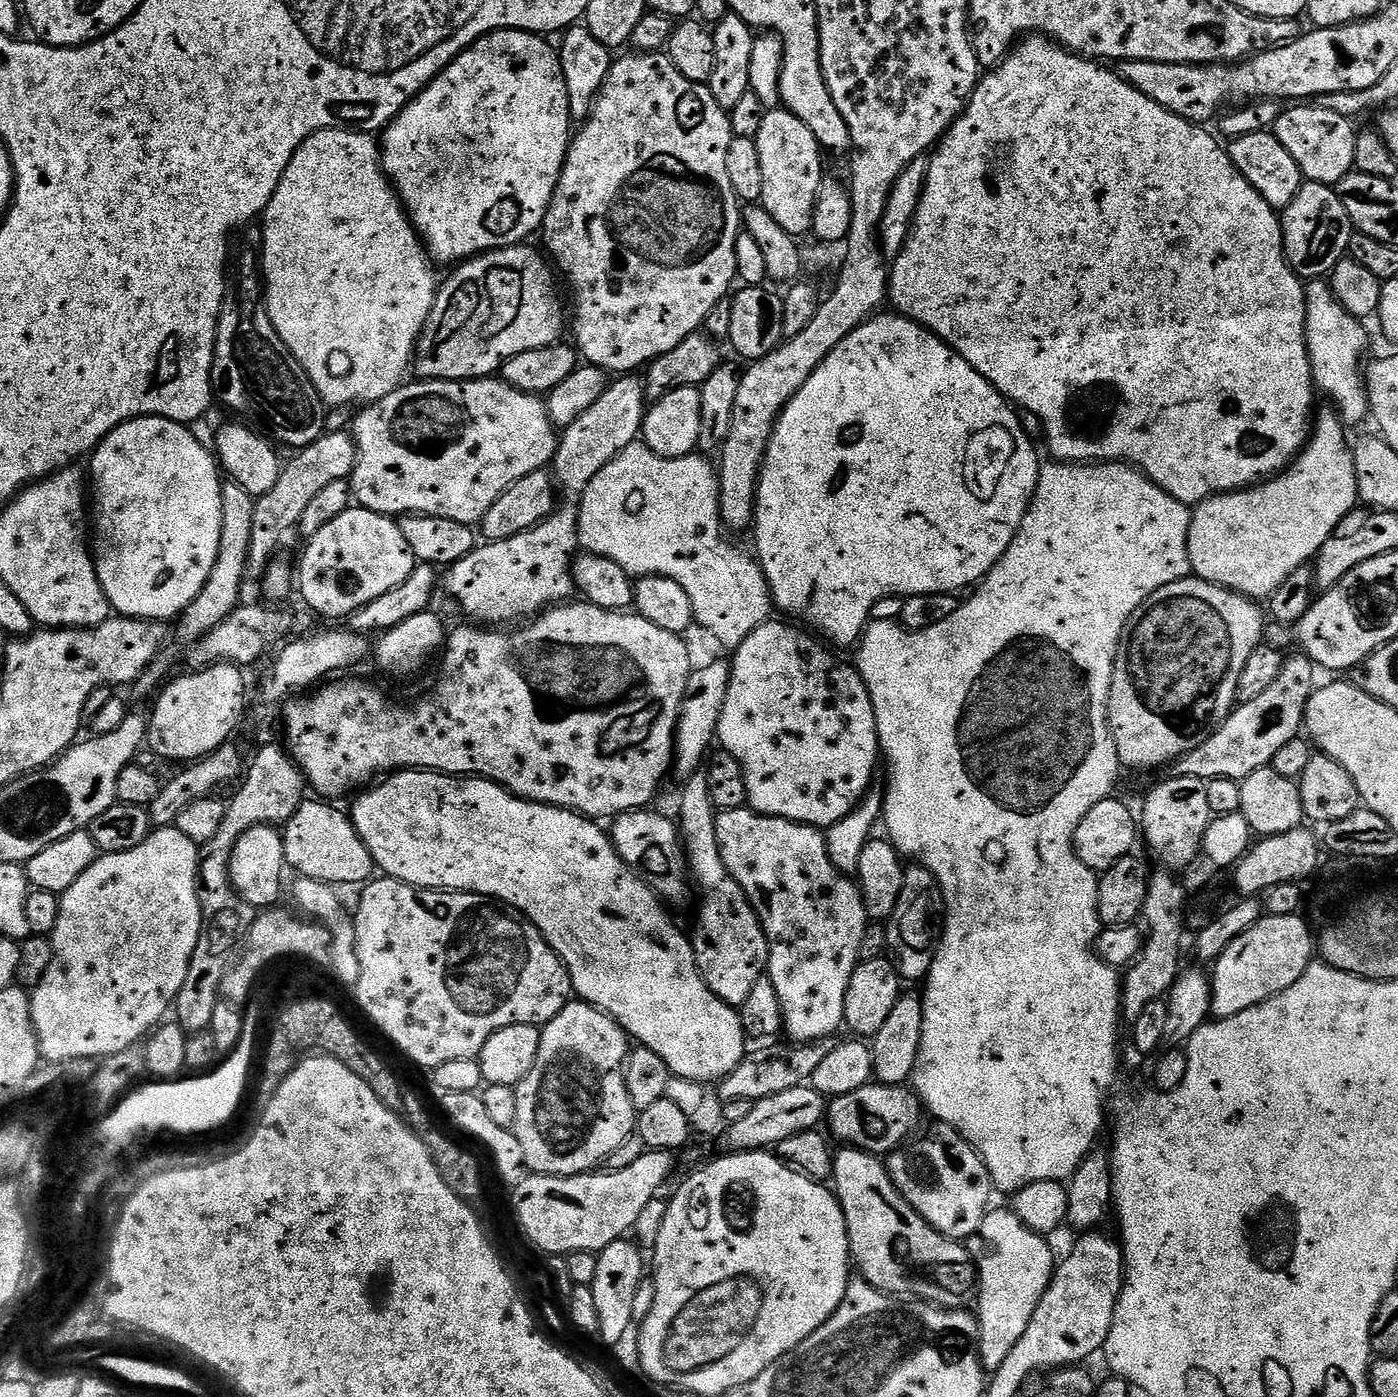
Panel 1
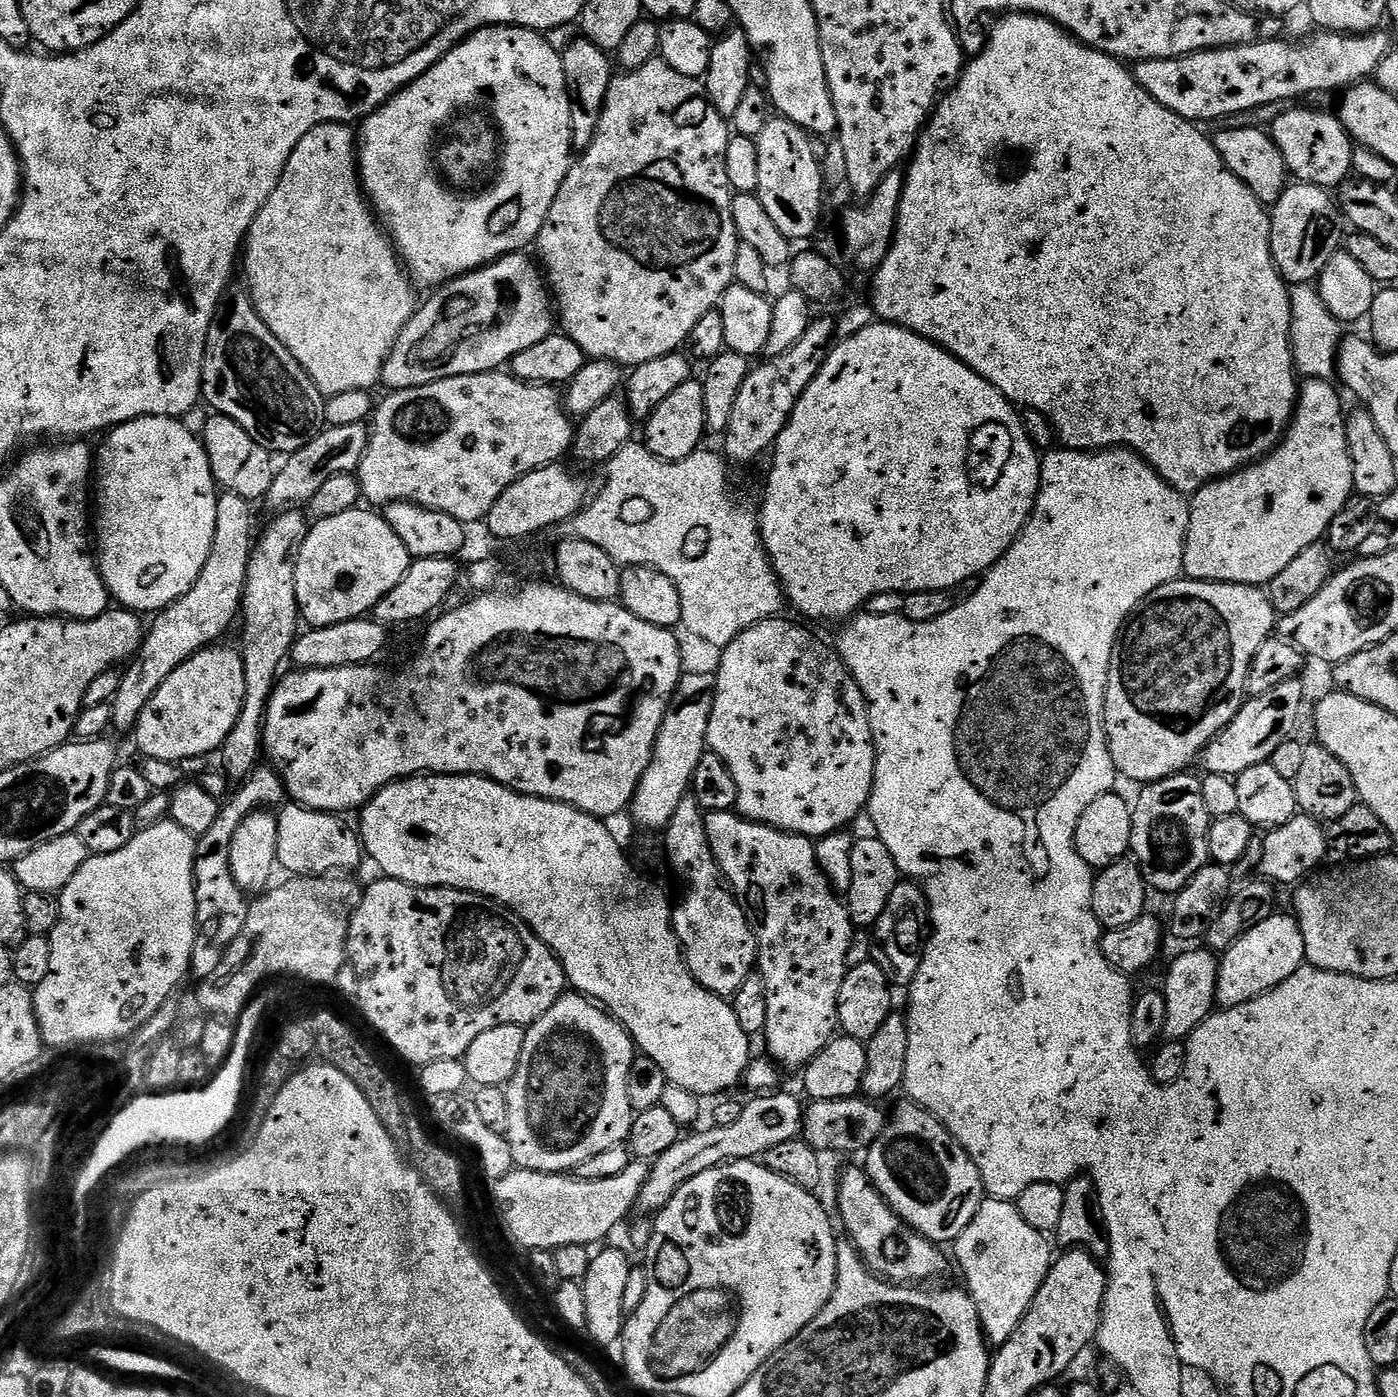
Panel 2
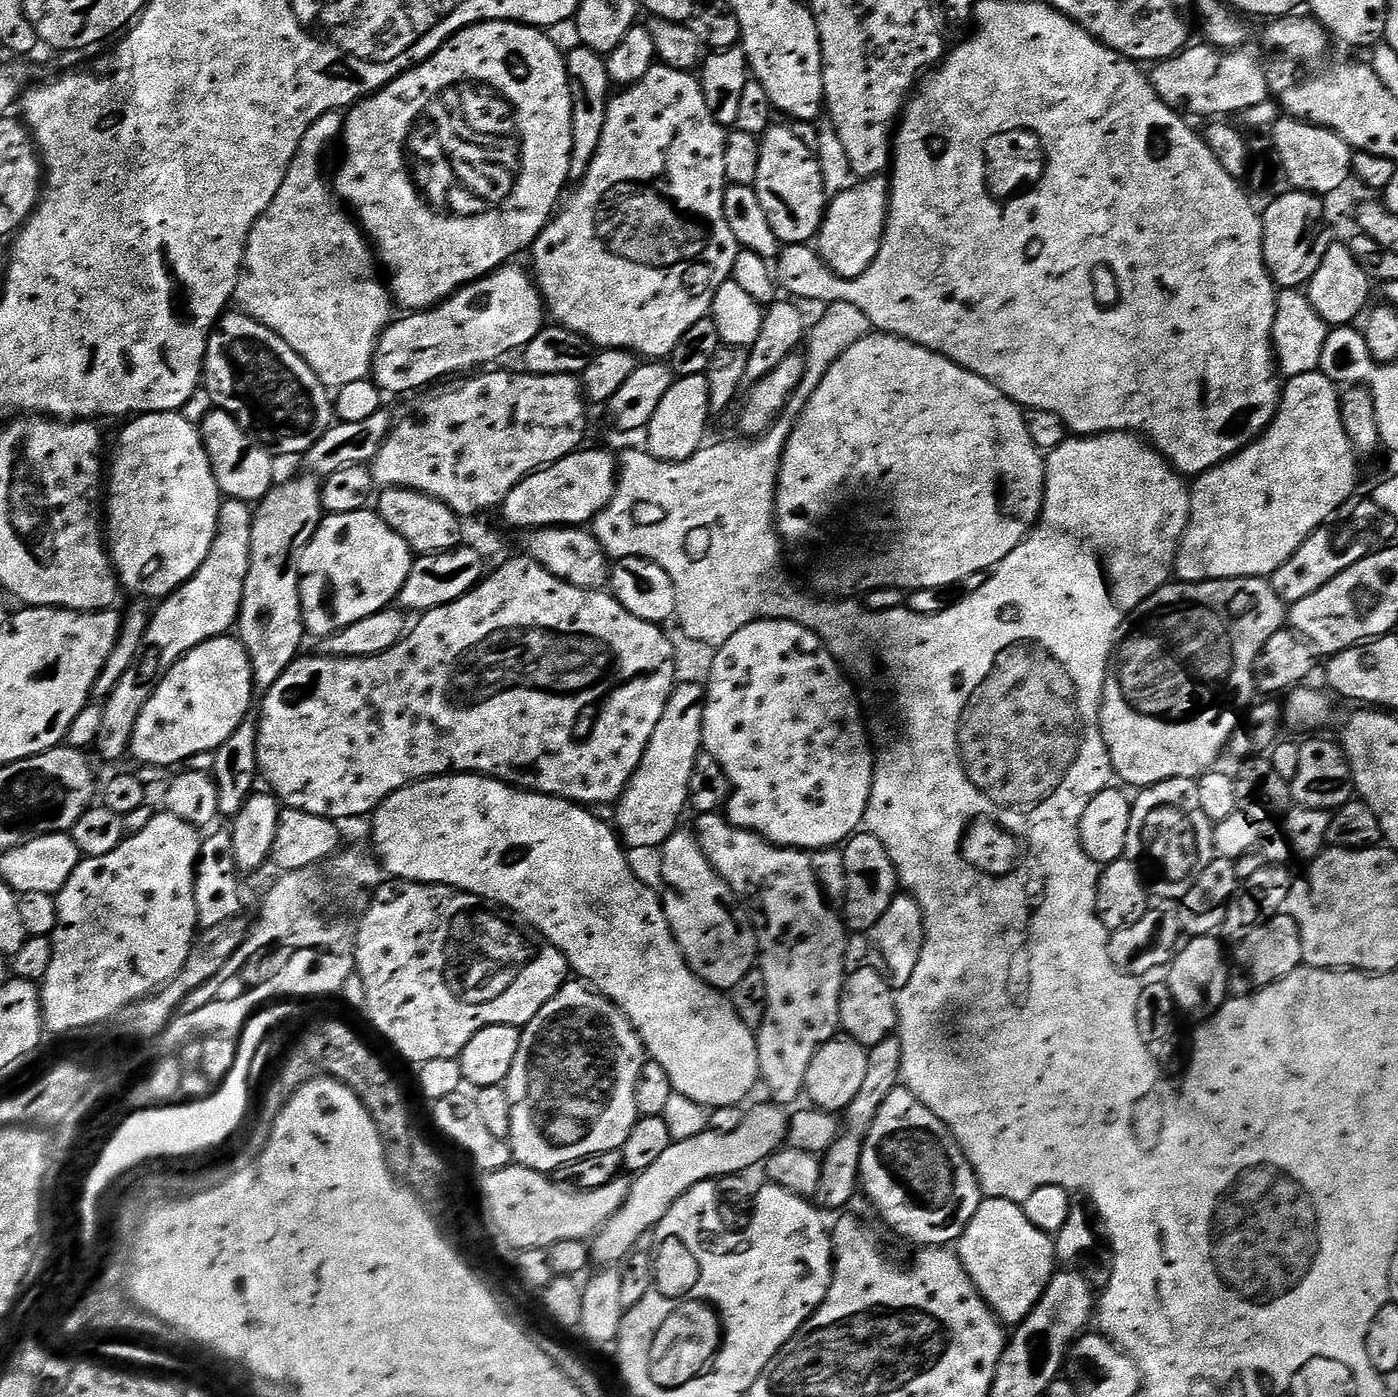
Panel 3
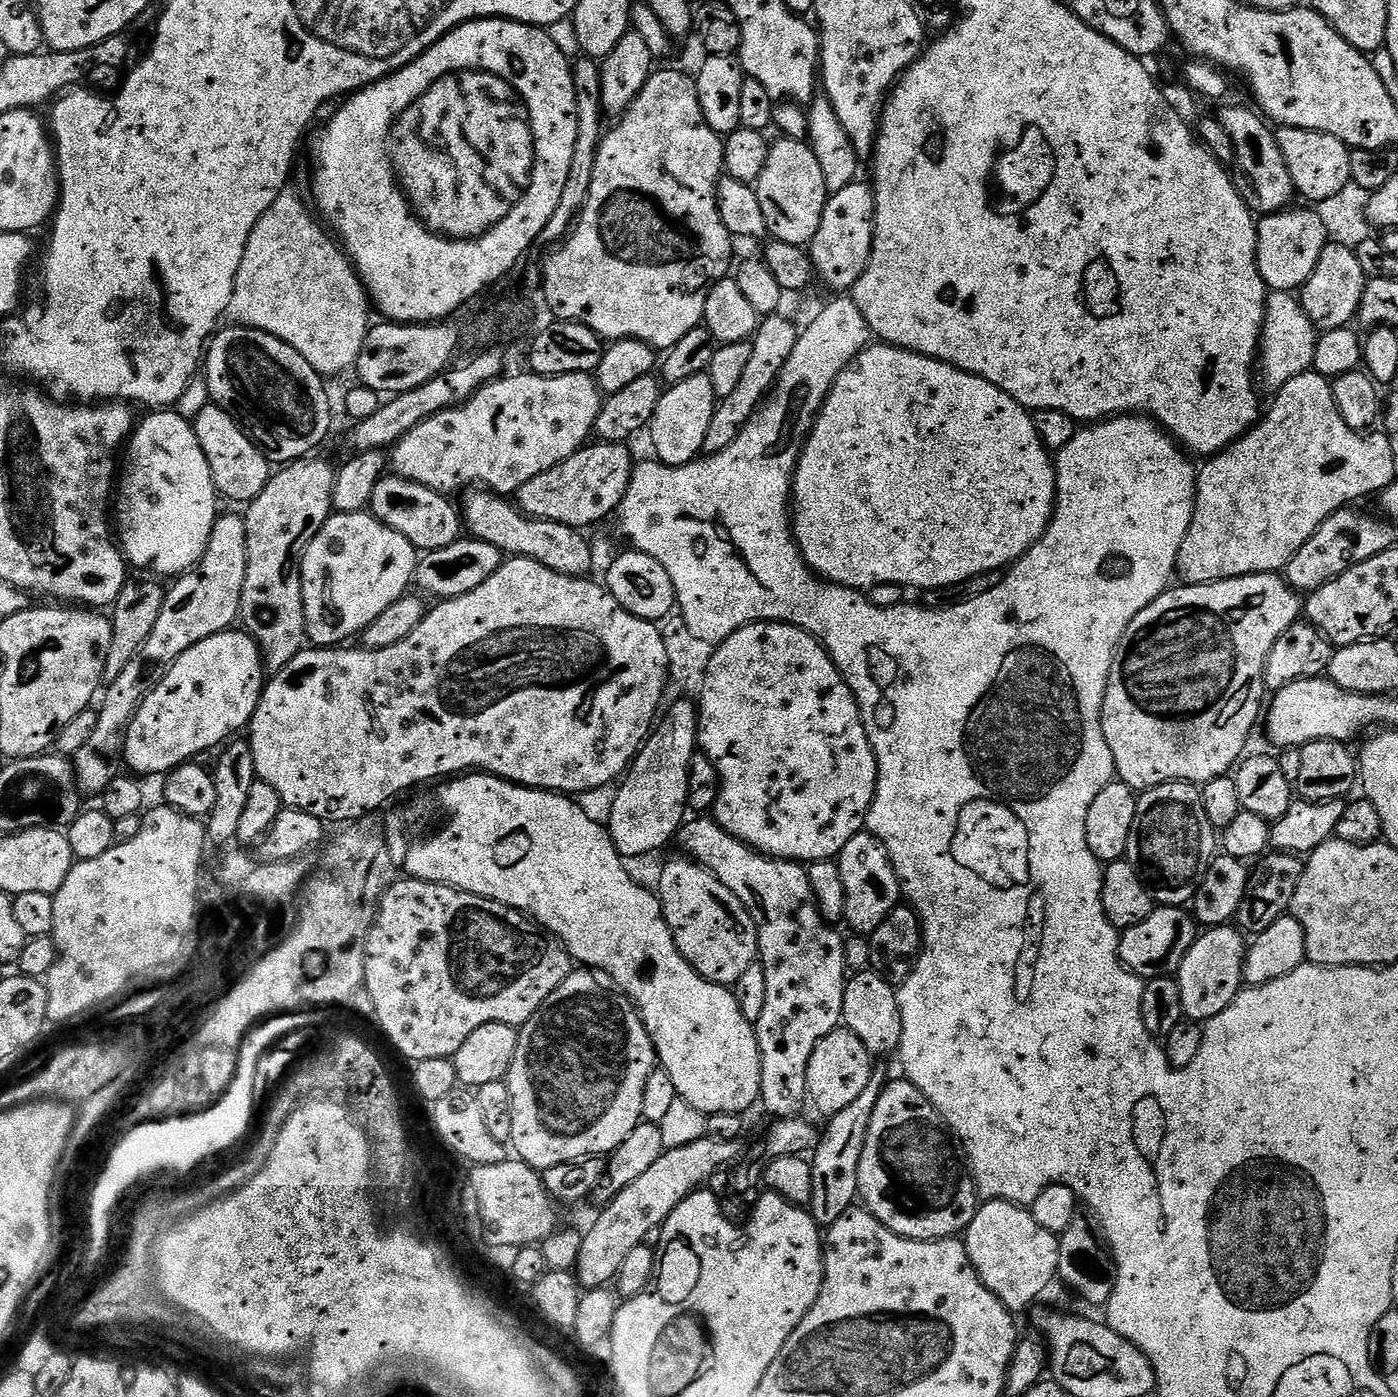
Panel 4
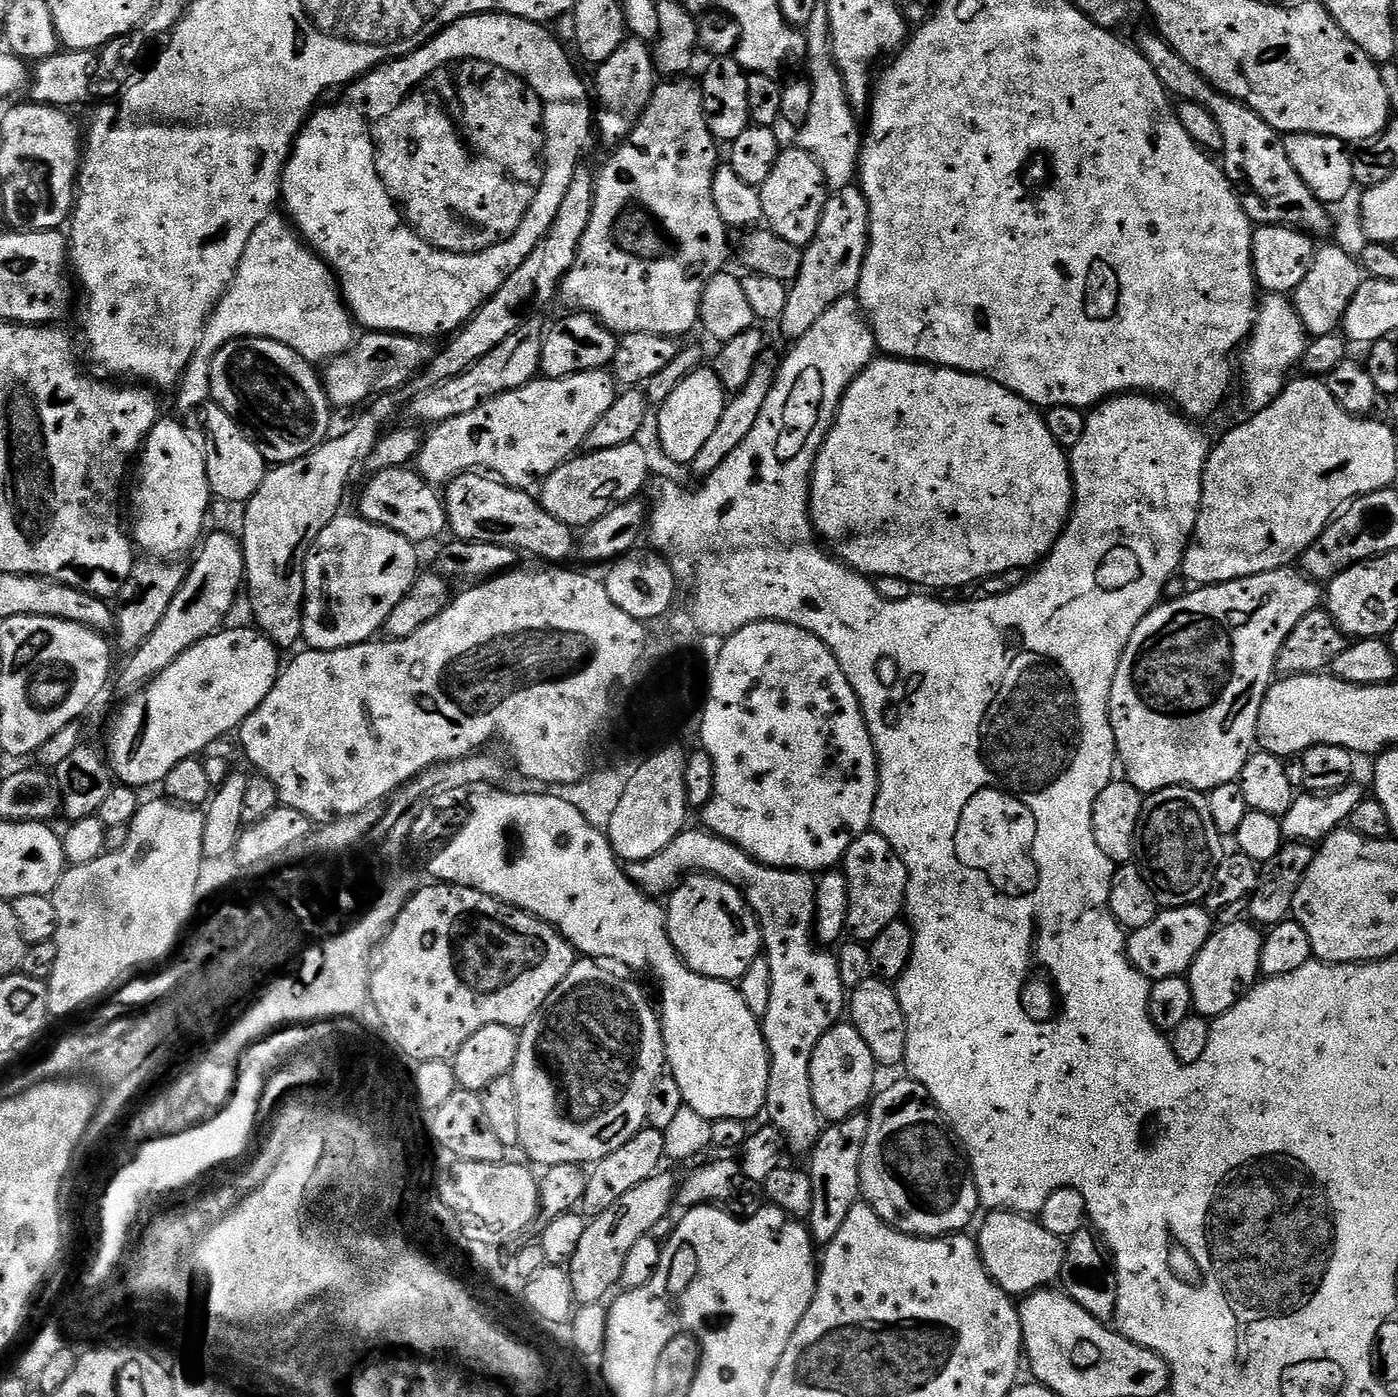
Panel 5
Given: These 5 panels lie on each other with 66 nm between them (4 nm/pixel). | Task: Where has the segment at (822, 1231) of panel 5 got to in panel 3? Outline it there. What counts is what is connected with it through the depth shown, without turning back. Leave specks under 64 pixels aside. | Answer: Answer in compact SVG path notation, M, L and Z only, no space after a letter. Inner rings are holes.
M899 1037L884 1039L878 1046L869 1049L866 1064L866 1077L858 1090L857 1097L844 1111L842 1131L821 1159L821 1181L814 1200L825 1211L844 1207L858 1192L861 1151L870 1126L877 1116L878 1106L886 1100L887 1094L899 1085L901 1072L901 1042Z

